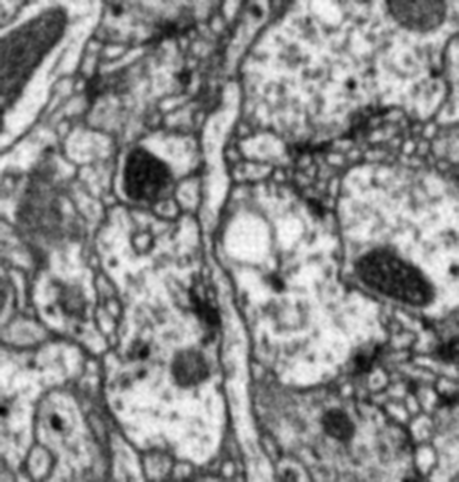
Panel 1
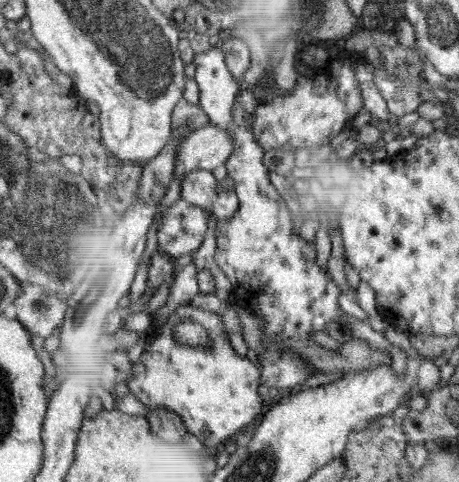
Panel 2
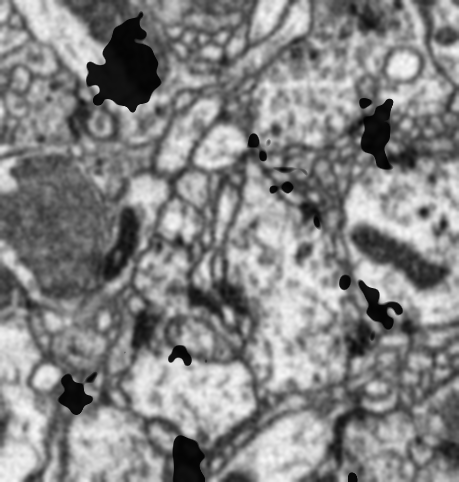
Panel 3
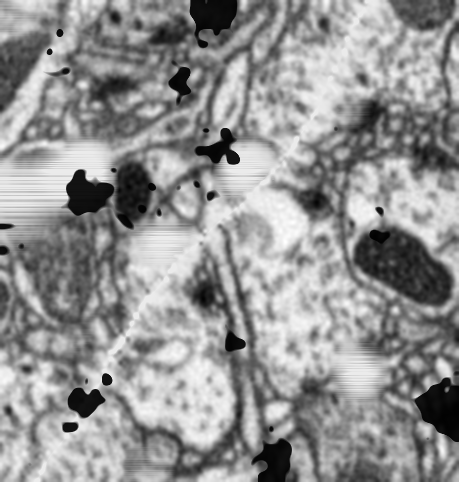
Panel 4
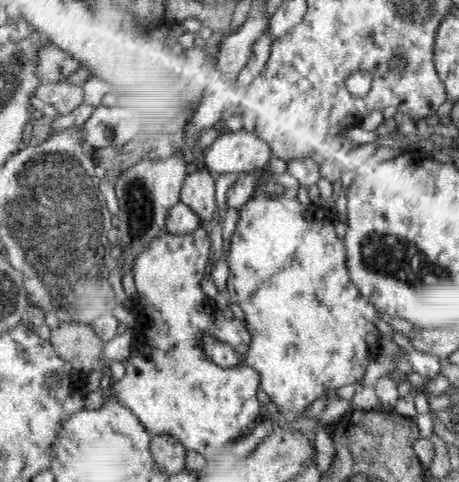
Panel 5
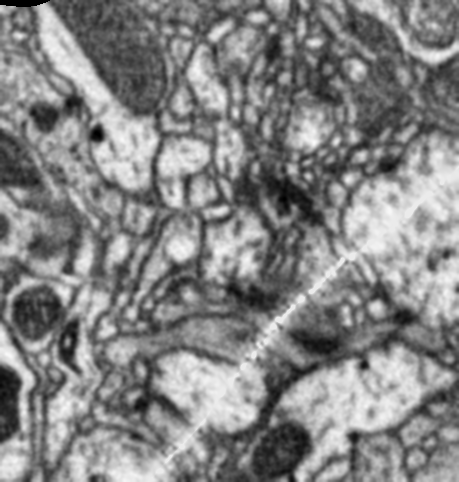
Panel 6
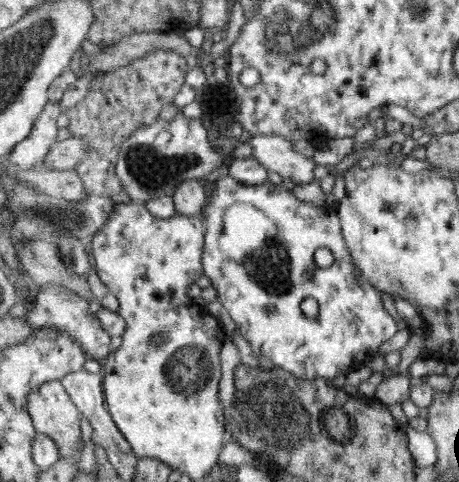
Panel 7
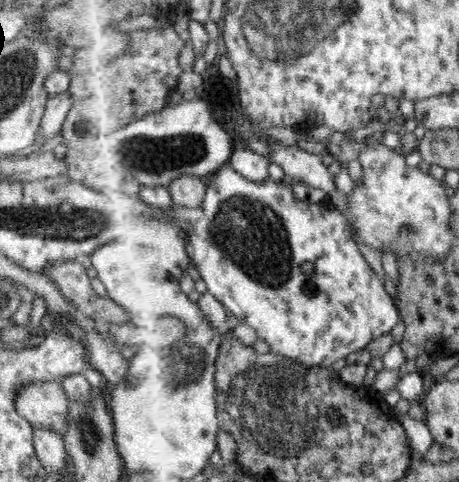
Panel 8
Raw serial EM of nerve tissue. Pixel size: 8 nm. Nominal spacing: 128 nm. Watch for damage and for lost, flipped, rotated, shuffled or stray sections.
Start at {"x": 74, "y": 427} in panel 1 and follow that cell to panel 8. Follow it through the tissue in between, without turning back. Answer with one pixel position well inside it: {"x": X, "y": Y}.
{"x": 44, "y": 404}

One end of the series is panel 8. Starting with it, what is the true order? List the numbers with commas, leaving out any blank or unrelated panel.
8, 7, 1, 4, 5, 3, 2, 6

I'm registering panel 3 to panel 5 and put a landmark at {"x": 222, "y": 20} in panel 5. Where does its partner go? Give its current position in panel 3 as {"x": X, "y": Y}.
{"x": 228, "y": 23}

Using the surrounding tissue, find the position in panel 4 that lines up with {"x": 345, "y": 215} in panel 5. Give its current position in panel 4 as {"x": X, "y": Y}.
{"x": 343, "y": 206}

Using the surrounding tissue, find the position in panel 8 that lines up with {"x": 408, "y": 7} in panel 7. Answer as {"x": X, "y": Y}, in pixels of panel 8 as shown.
{"x": 407, "y": 0}

